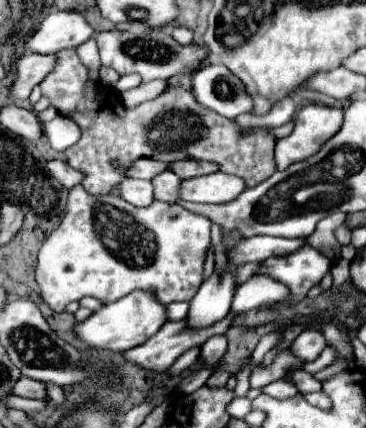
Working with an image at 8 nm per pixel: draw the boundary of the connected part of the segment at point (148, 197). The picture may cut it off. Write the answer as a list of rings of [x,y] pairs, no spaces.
[[[125,179],[121,185],[121,197],[137,207],[147,207],[155,201],[153,197],[153,183],[141,179]]]

